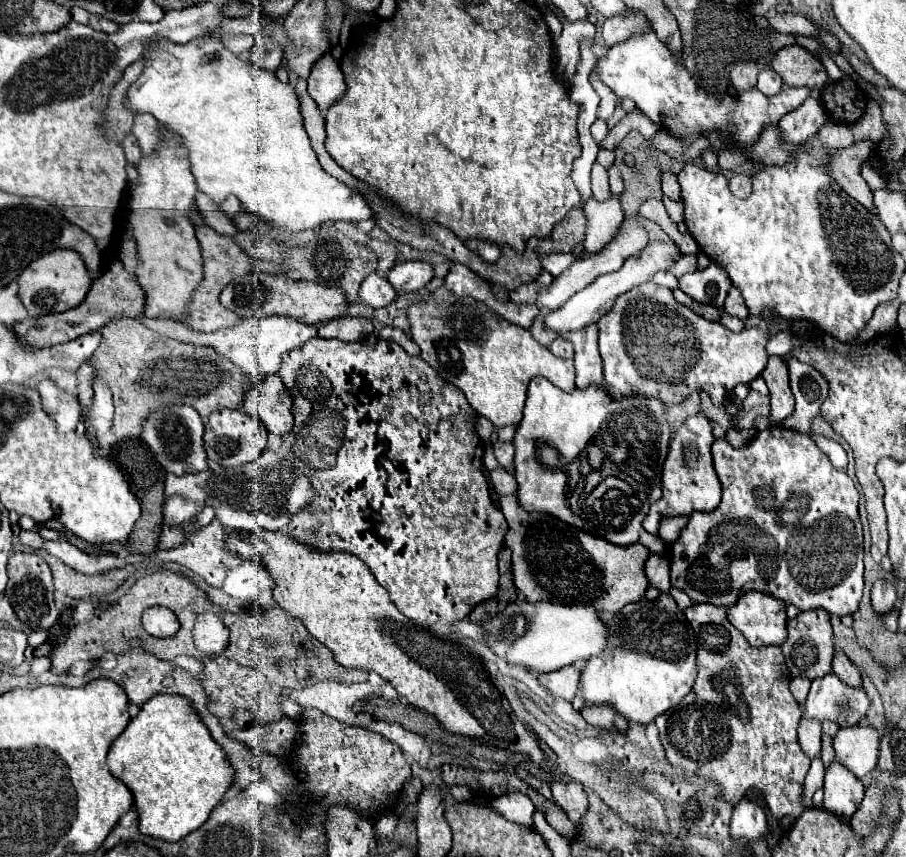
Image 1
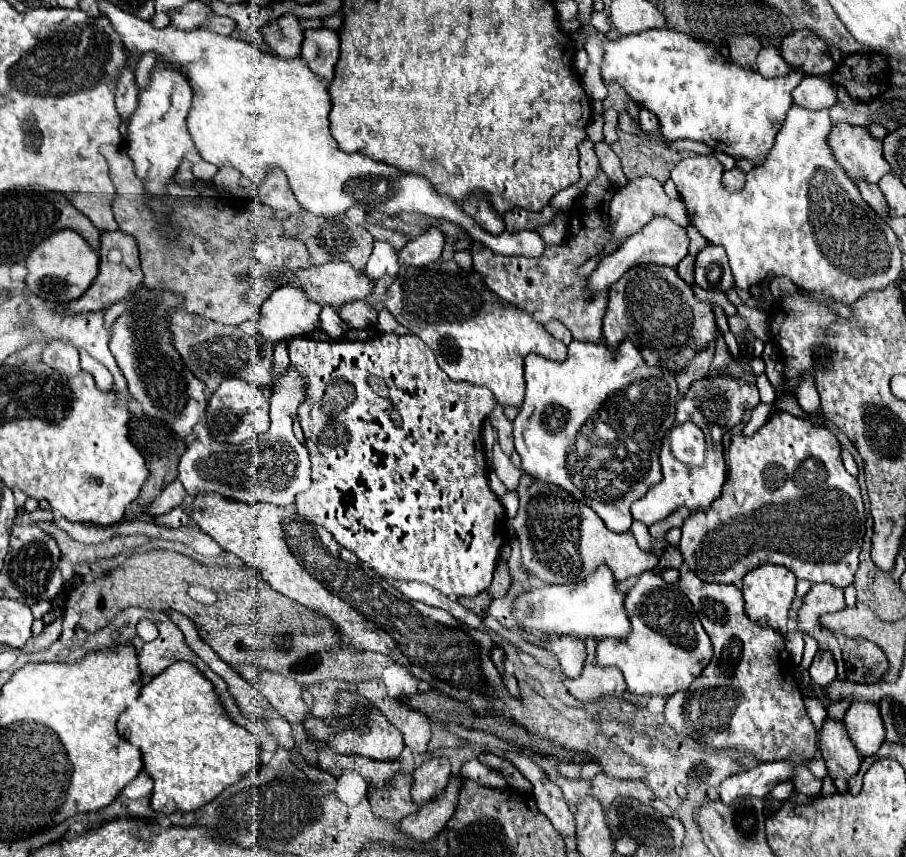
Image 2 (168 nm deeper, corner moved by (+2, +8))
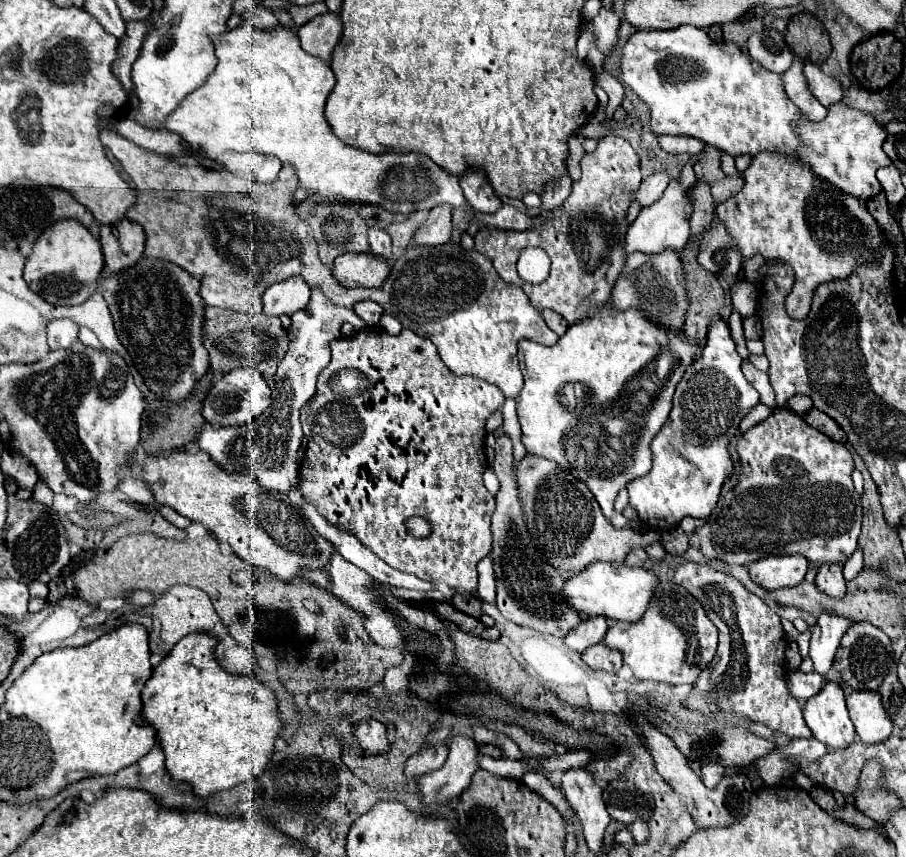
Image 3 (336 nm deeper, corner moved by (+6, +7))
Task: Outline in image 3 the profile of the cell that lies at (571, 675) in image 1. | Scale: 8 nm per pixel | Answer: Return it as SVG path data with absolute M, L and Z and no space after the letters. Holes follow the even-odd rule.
M605 616L585 618L577 628L573 628L565 636L565 644L583 654L589 646L601 642L601 636L605 636L607 628L609 628L609 620L605 620Z

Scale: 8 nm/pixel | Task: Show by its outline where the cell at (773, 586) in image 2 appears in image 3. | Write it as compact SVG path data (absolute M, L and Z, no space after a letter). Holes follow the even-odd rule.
M765 556L749 566L751 578L767 590L795 586L803 582L807 570L805 556Z

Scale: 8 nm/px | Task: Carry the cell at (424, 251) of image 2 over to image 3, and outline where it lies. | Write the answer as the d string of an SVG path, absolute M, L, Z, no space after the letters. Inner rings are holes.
M441 204L435 206L429 212L427 222L417 230L417 234L413 236L415 244L425 244L425 246L439 246L451 240L451 212L453 208L449 208L449 204Z

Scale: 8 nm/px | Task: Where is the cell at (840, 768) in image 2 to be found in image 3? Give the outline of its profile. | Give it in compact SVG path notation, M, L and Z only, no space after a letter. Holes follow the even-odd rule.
M825 678L821 692L805 702L803 716L813 736L831 750L853 744L855 728L847 714L845 692L839 678Z

